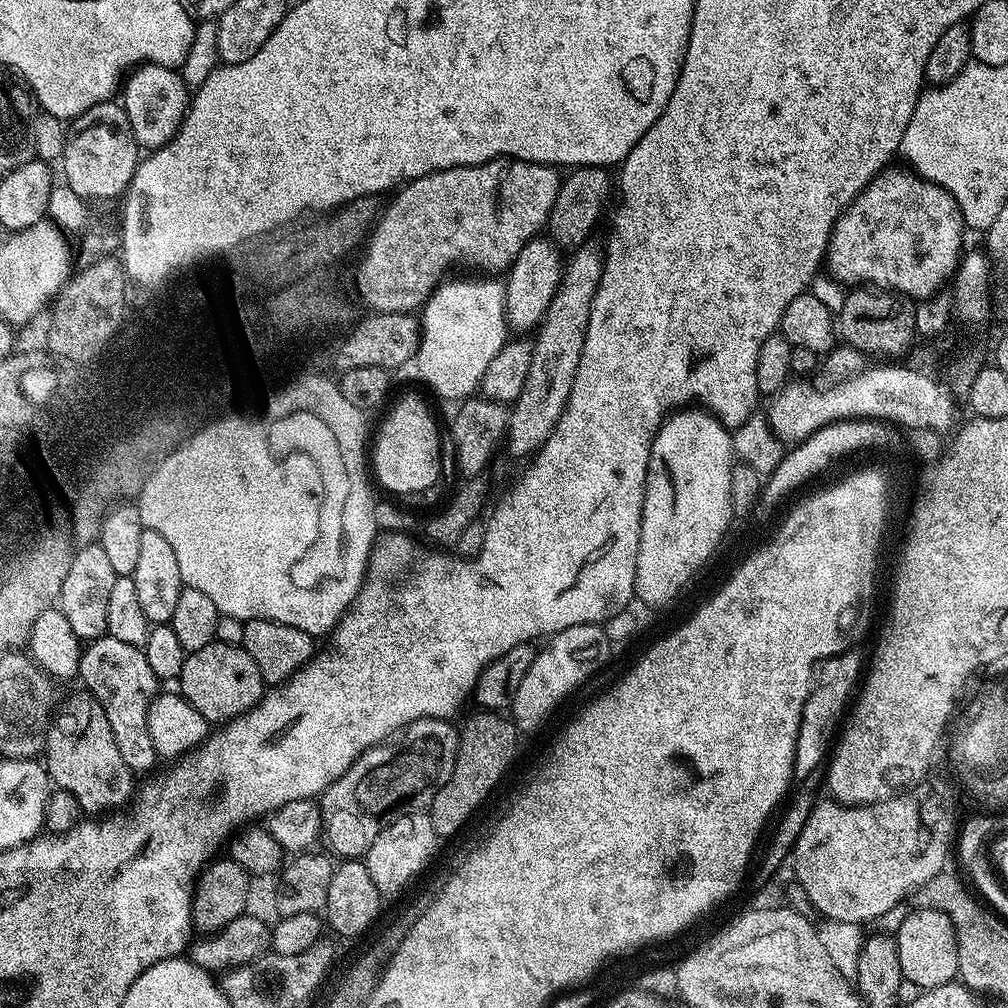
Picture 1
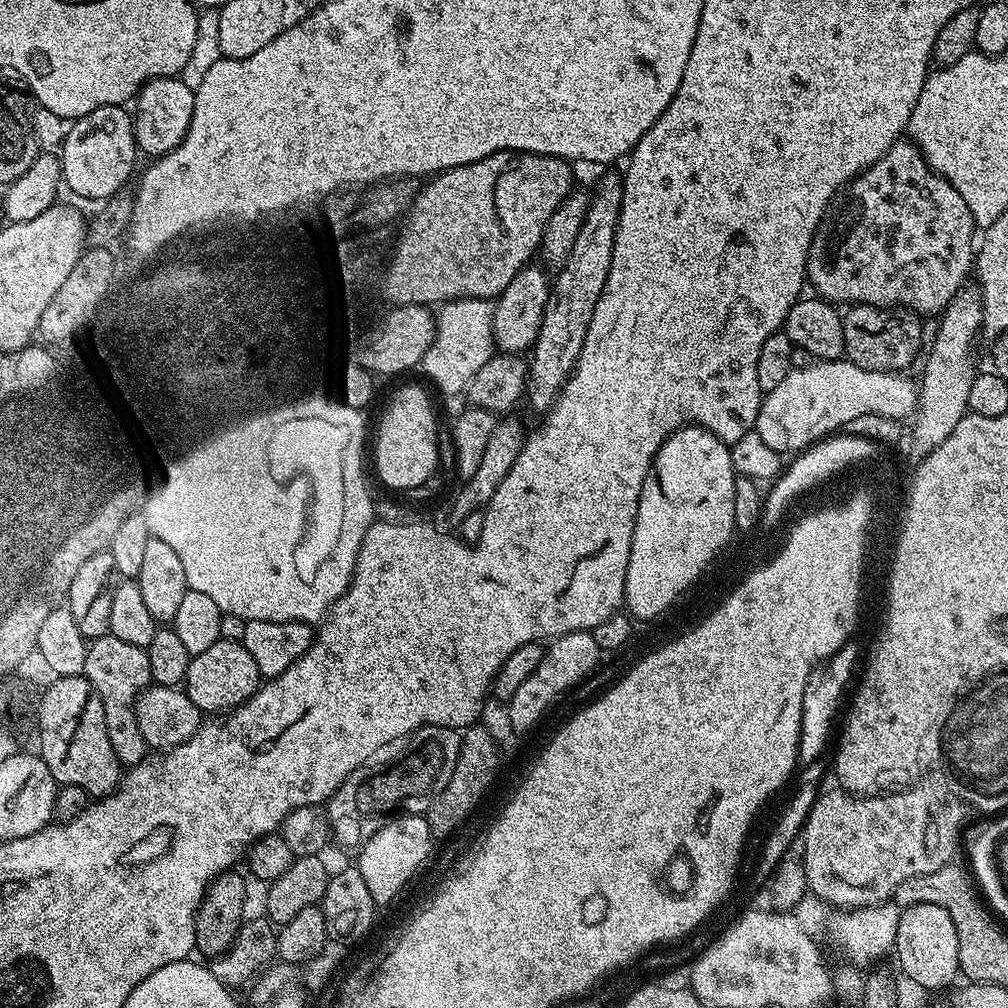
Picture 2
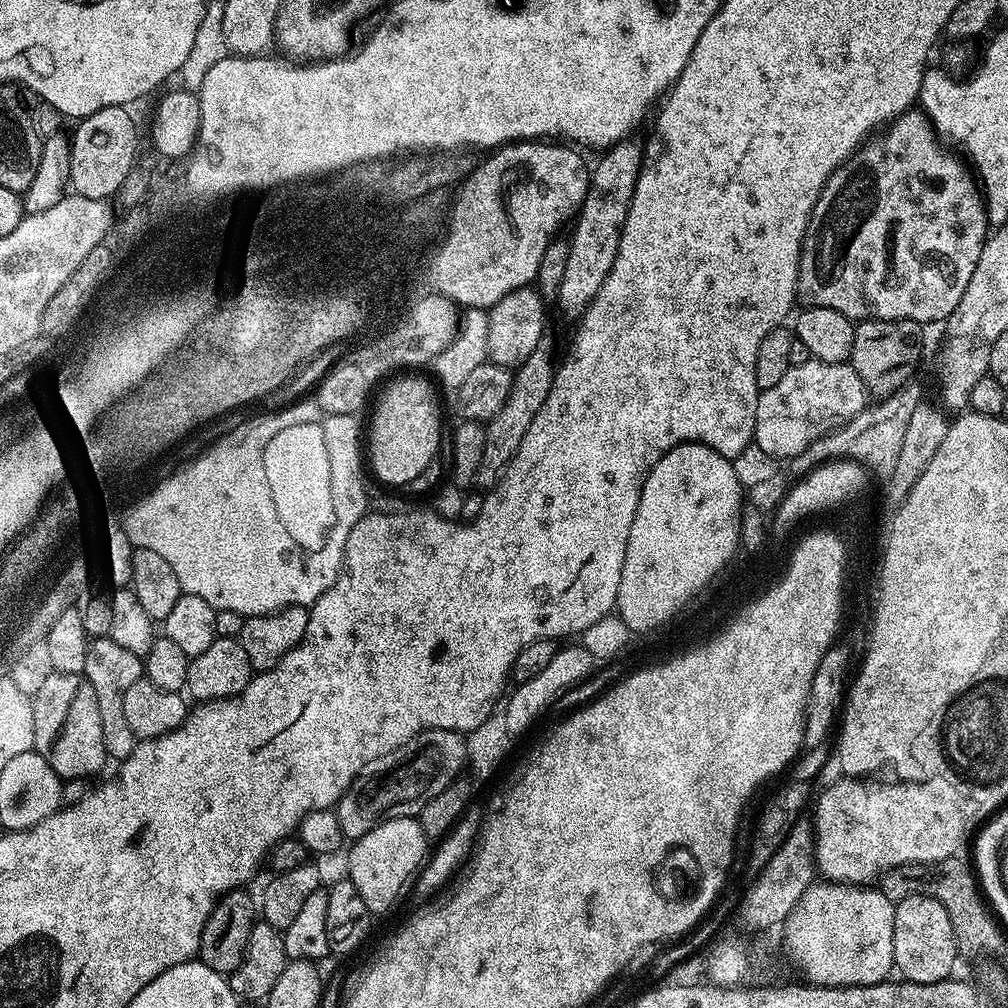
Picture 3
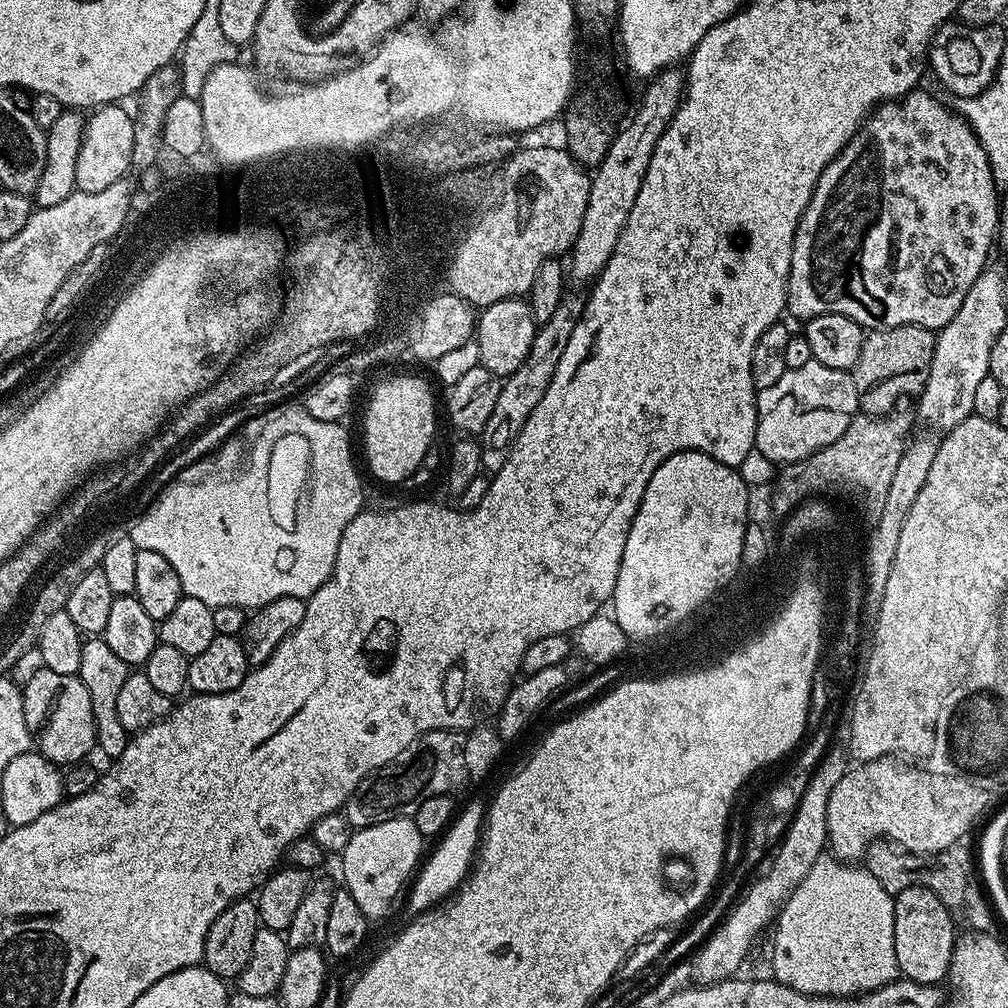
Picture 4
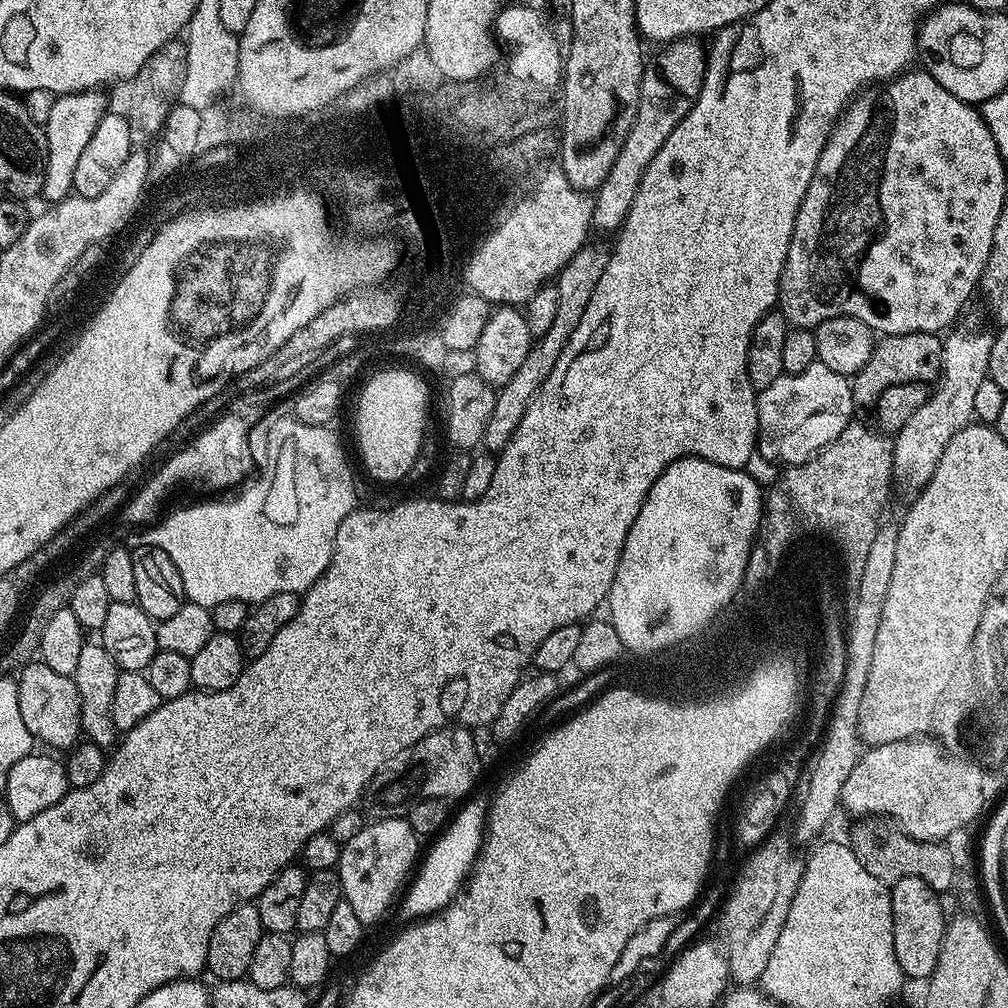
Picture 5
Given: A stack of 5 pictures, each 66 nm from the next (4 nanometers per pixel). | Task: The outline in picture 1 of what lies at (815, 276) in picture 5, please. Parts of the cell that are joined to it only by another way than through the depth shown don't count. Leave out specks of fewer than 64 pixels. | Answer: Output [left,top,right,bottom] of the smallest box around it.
[826,166,966,302]

